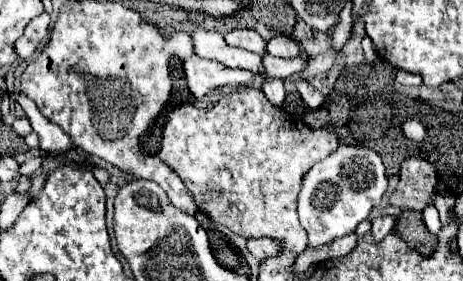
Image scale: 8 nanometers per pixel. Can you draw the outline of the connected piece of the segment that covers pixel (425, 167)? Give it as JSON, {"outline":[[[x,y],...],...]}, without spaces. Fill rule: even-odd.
{"outline":[[[409,157],[401,165],[399,185],[389,197],[389,203],[399,211],[421,211],[425,205],[435,201],[437,171],[421,157]]]}

